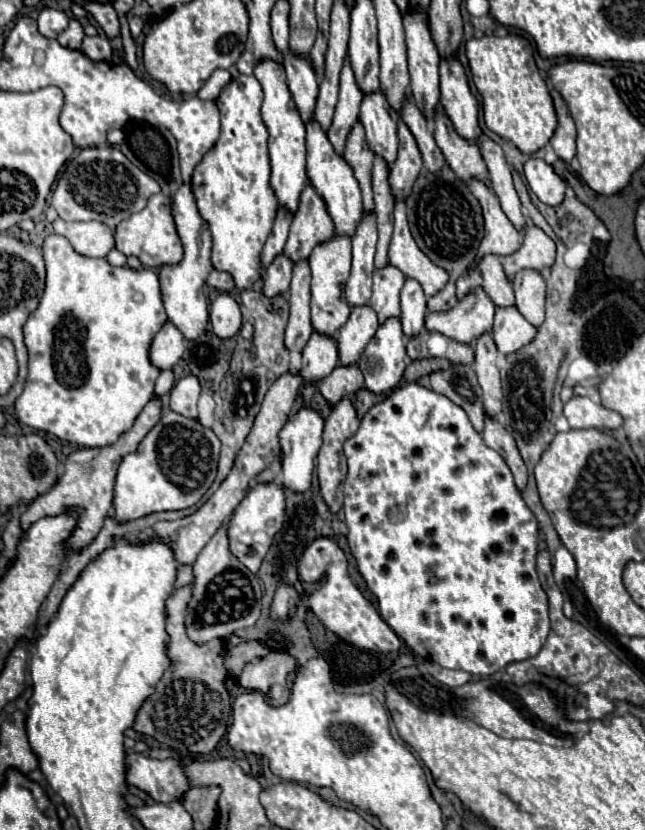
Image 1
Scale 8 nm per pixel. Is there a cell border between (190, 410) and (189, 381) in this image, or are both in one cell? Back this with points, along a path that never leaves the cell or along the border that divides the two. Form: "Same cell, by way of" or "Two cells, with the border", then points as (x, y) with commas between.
Same cell, by way of (193, 396)

